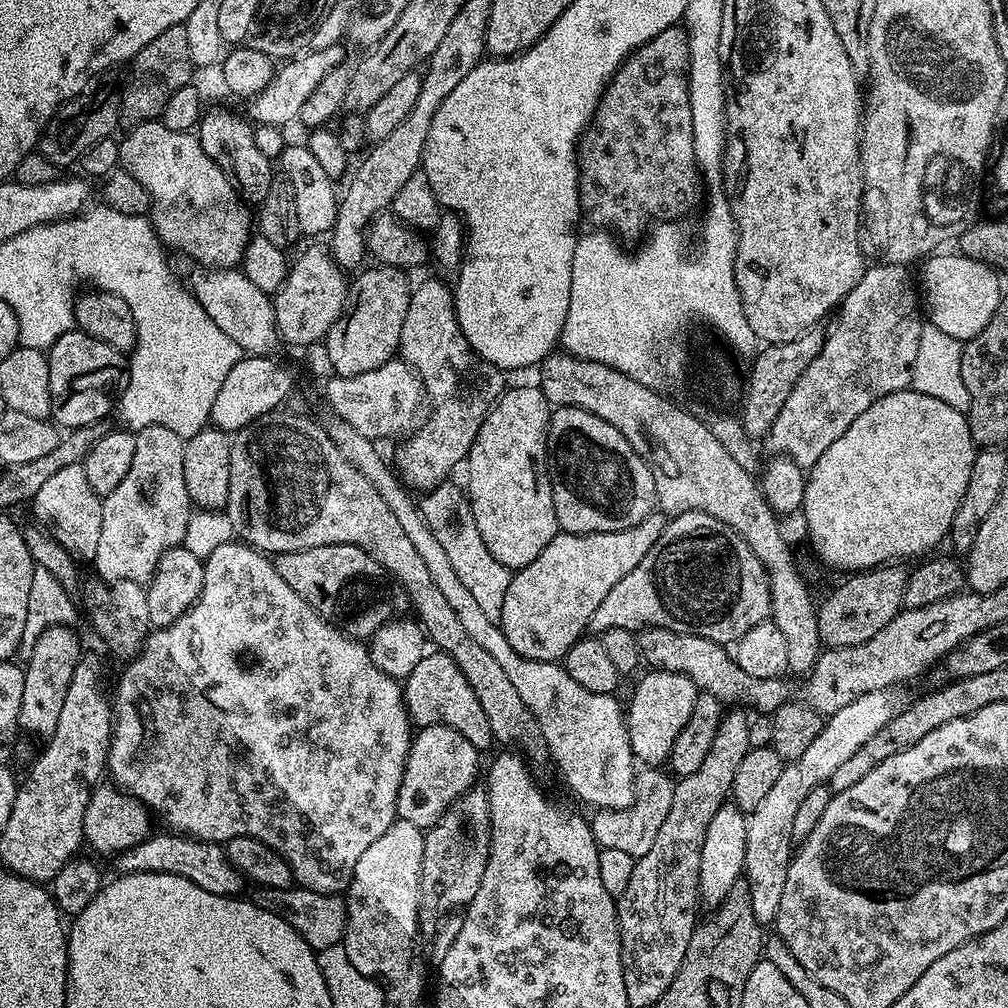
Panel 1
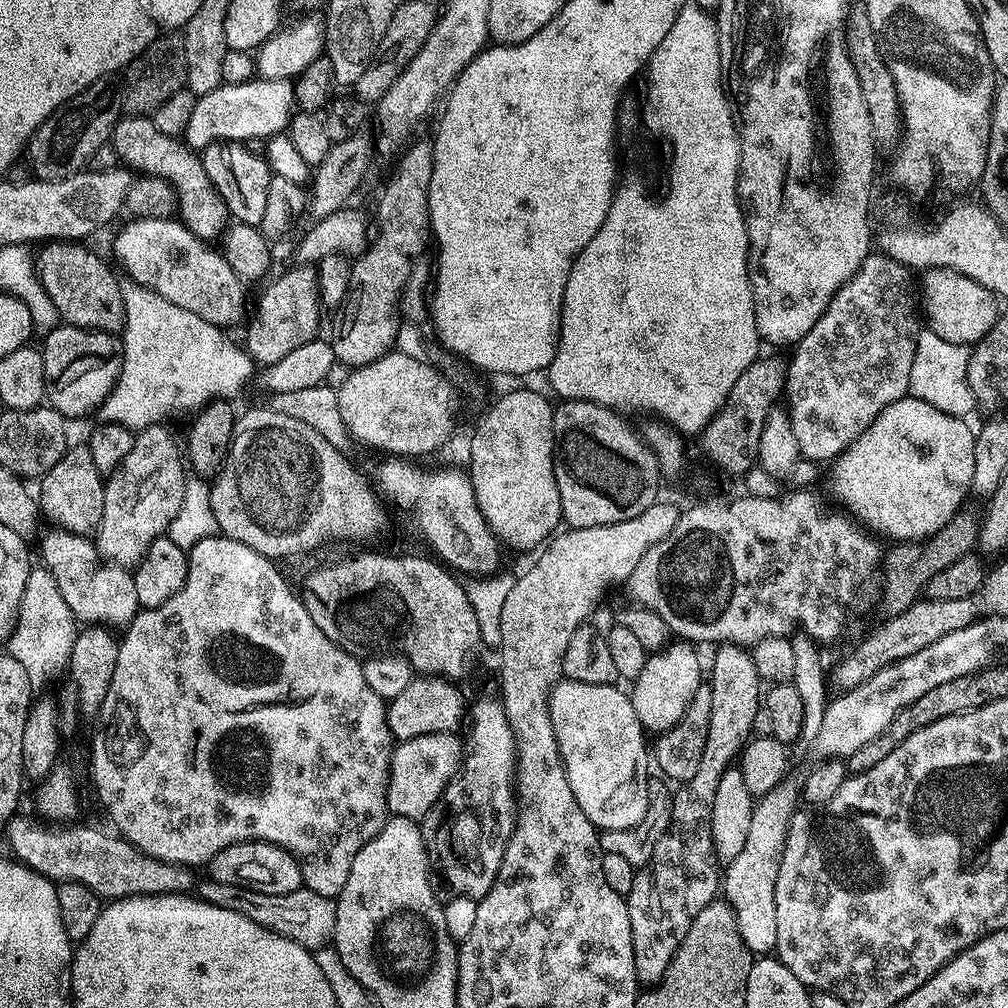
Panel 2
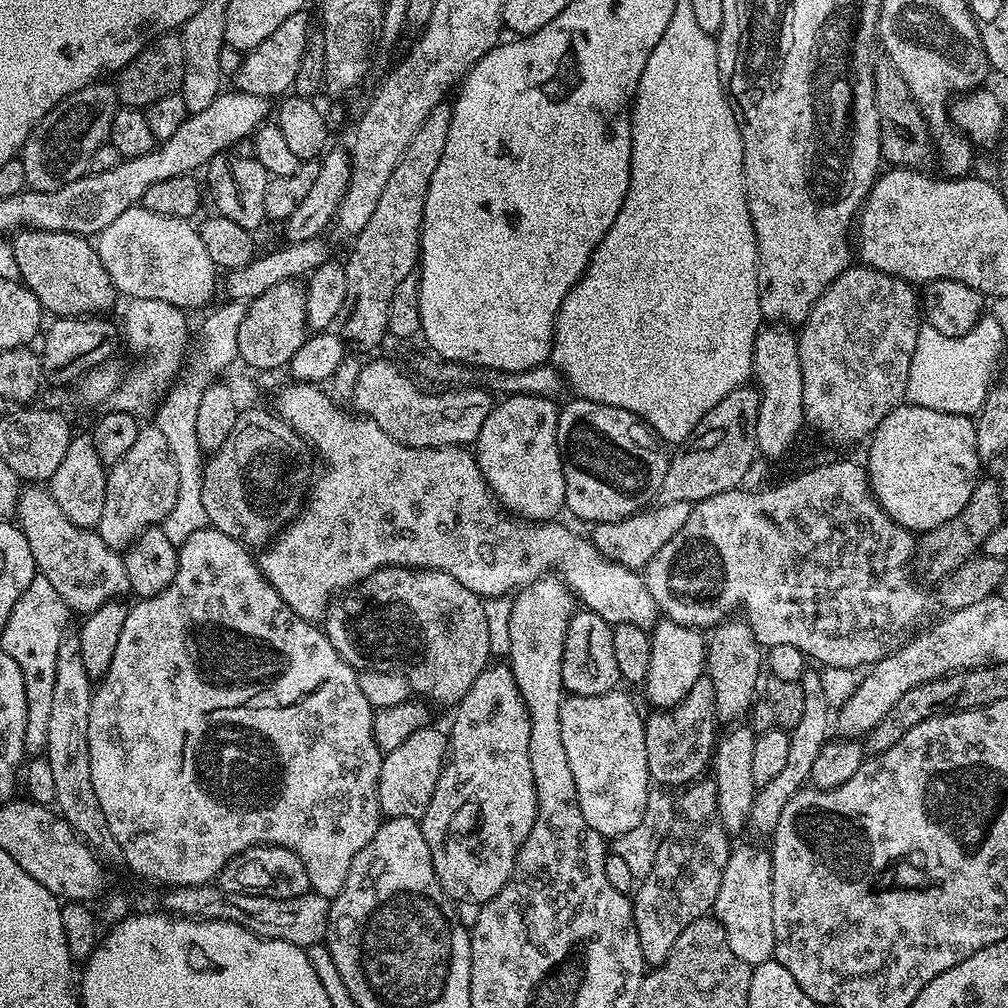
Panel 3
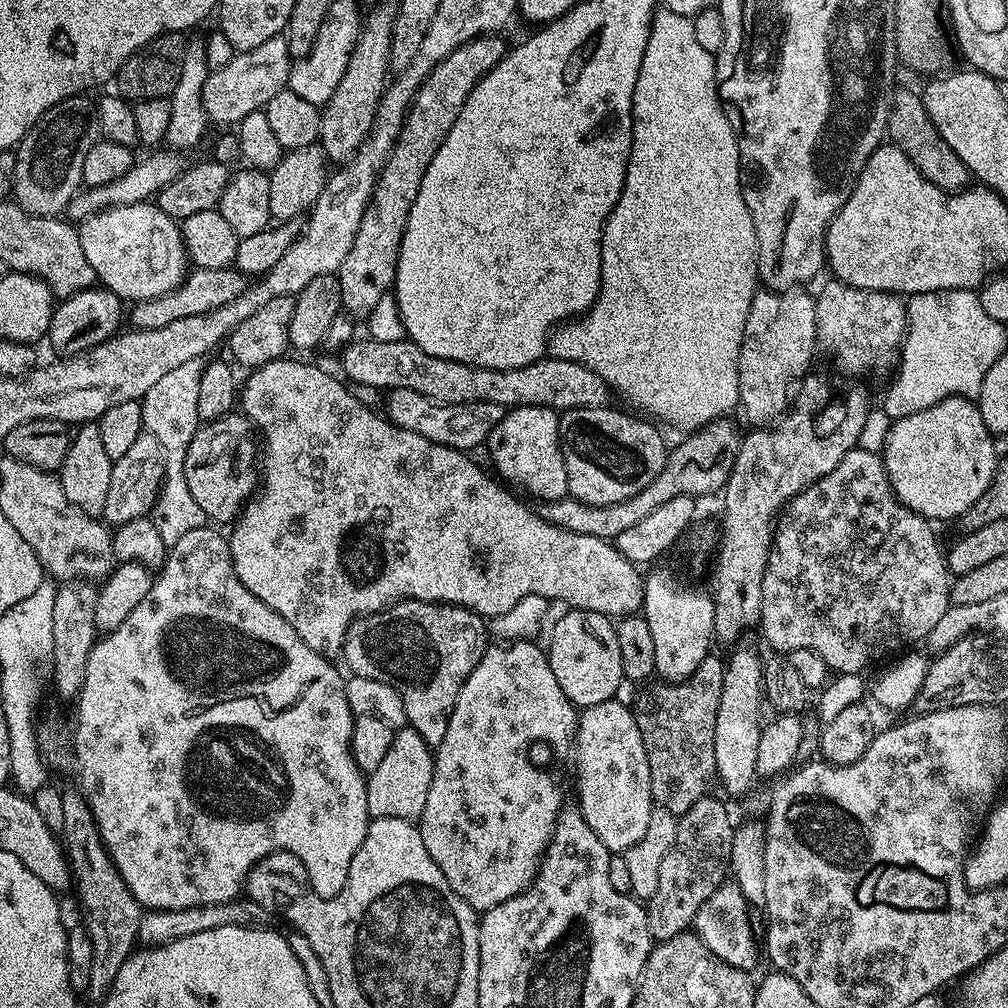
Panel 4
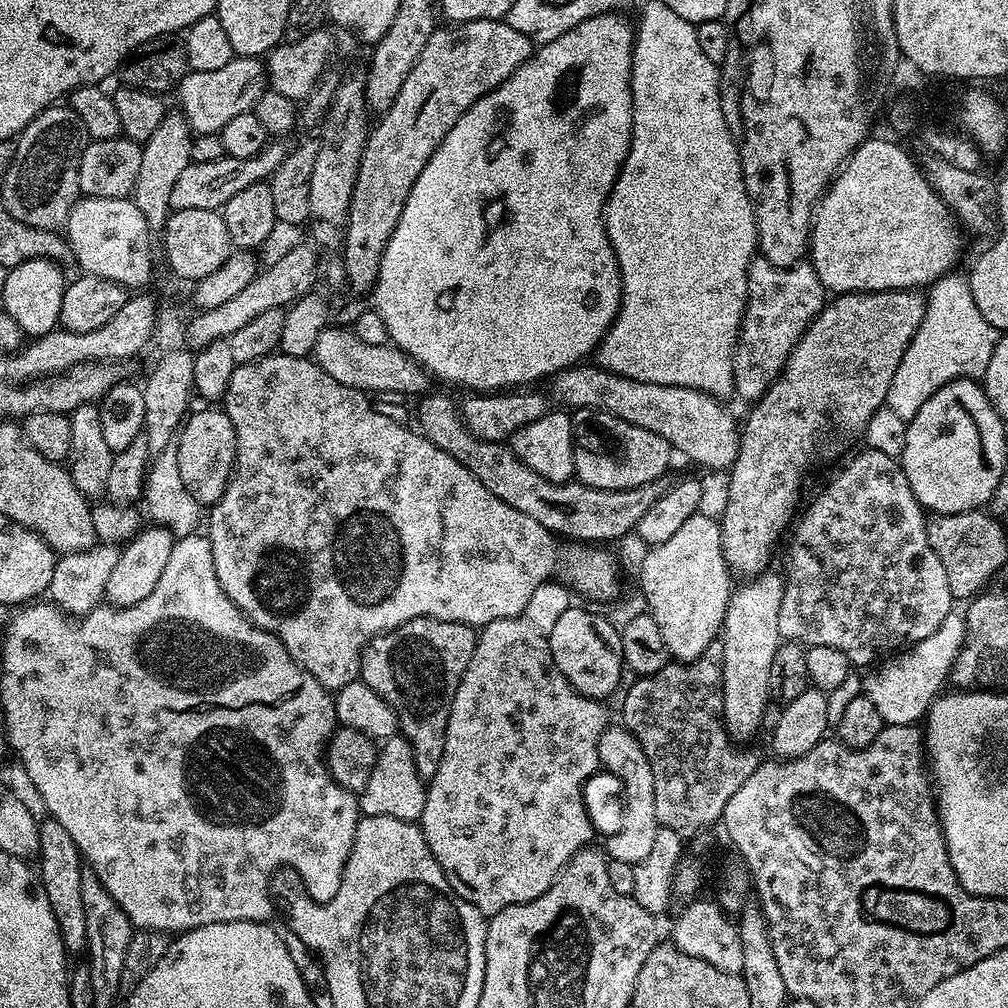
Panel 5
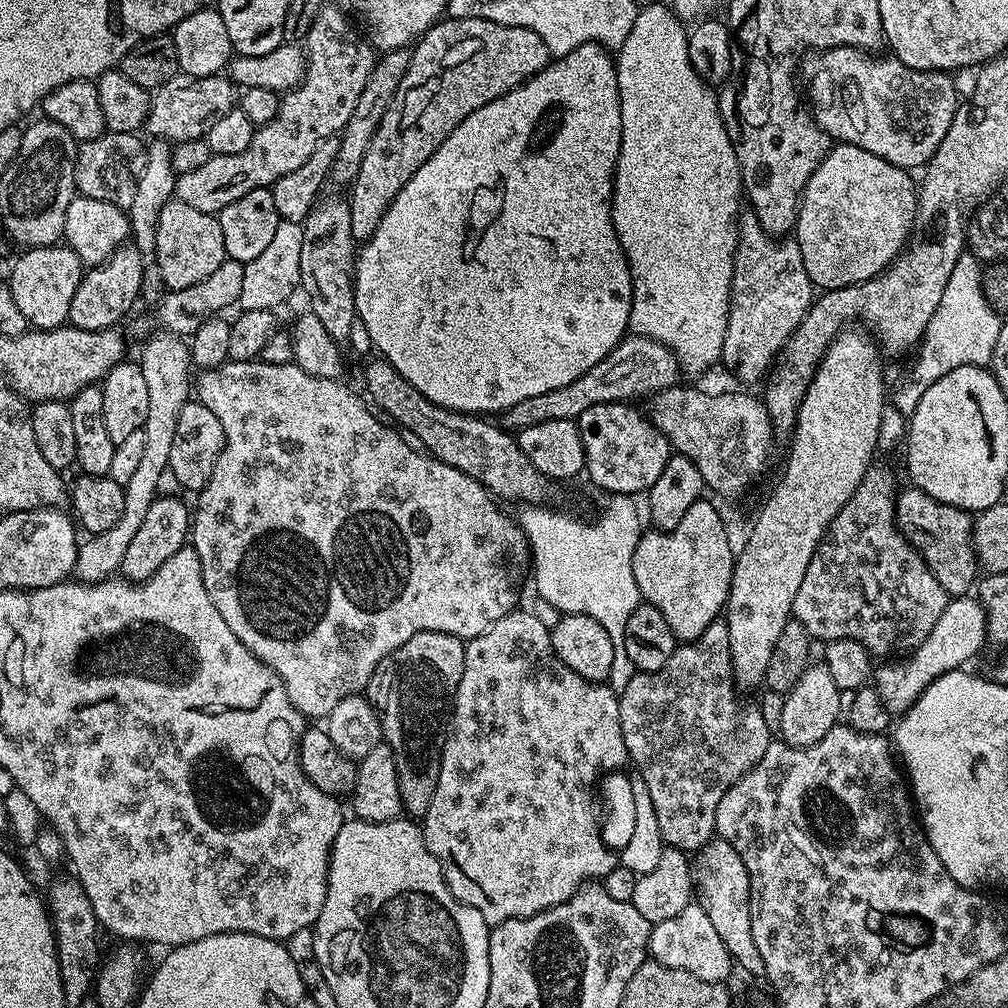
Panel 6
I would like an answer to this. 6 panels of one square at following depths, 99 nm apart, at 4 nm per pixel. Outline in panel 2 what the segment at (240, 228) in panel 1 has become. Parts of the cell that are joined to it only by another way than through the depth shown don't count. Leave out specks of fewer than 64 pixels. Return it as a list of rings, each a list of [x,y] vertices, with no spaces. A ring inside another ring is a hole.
[[[125,115],[114,126],[110,142],[116,151],[117,161],[137,173],[162,178],[172,187],[176,192],[178,219],[196,237],[212,242],[215,236],[220,238],[225,235],[230,224],[226,202],[222,202],[218,190],[214,190],[210,174],[206,174],[204,169],[203,159],[183,139],[162,134],[162,130],[158,130],[148,116]]]

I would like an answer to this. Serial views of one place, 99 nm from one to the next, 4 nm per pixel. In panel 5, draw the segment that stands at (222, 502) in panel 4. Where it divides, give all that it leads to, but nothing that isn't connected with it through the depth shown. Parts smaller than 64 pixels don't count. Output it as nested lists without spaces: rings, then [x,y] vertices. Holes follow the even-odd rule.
[[[204,406],[201,412],[193,411],[184,420],[175,441],[178,454],[179,473],[182,476],[183,485],[190,492],[191,497],[196,499],[202,506],[216,504],[226,490],[228,480],[232,476],[232,467],[236,465],[236,431],[230,422],[230,418],[219,407]]]

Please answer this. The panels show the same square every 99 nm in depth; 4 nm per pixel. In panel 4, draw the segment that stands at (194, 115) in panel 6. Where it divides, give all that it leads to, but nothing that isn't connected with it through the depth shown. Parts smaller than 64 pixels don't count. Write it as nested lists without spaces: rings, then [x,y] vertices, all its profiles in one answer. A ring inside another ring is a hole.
[[[278,35],[254,50],[237,52],[226,62],[226,66],[209,71],[206,86],[202,86],[202,102],[206,114],[213,125],[235,126],[246,114],[258,112],[274,98],[283,88],[288,87],[288,75],[294,61],[288,49],[288,39]]]

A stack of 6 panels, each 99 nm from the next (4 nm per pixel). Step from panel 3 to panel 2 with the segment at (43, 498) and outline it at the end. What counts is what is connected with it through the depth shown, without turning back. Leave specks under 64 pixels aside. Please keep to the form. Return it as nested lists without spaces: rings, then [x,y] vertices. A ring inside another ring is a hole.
[[[52,530],[46,536],[40,546],[43,567],[48,568],[54,582],[58,582],[58,590],[62,590],[62,598],[66,598],[66,606],[70,606],[77,621],[84,626],[107,626],[112,630],[127,626],[141,611],[132,572],[119,564],[105,562],[89,537],[63,530]]]

